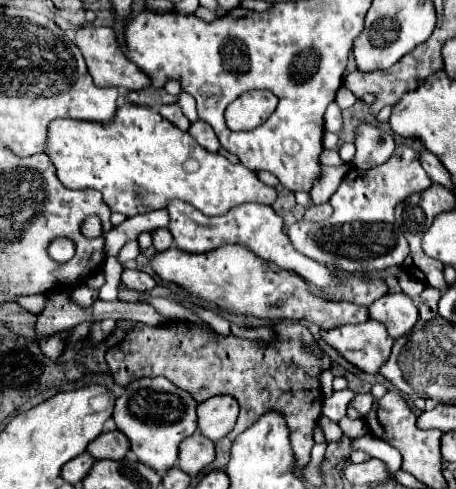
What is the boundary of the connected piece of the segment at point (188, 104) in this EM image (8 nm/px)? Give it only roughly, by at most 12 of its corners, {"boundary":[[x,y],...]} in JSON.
{"boundary":[[182,90],[178,105],[192,123],[198,119],[194,97]]}

